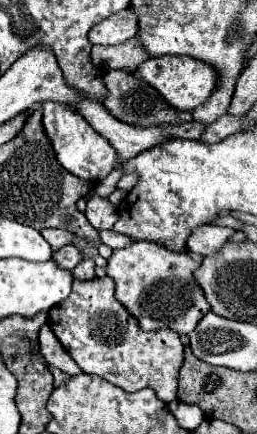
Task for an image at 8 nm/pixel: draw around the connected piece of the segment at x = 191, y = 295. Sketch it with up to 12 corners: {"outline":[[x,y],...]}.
{"outline":[[156,244],[112,252],[106,274],[140,322],[186,336],[210,310],[198,262]]}

